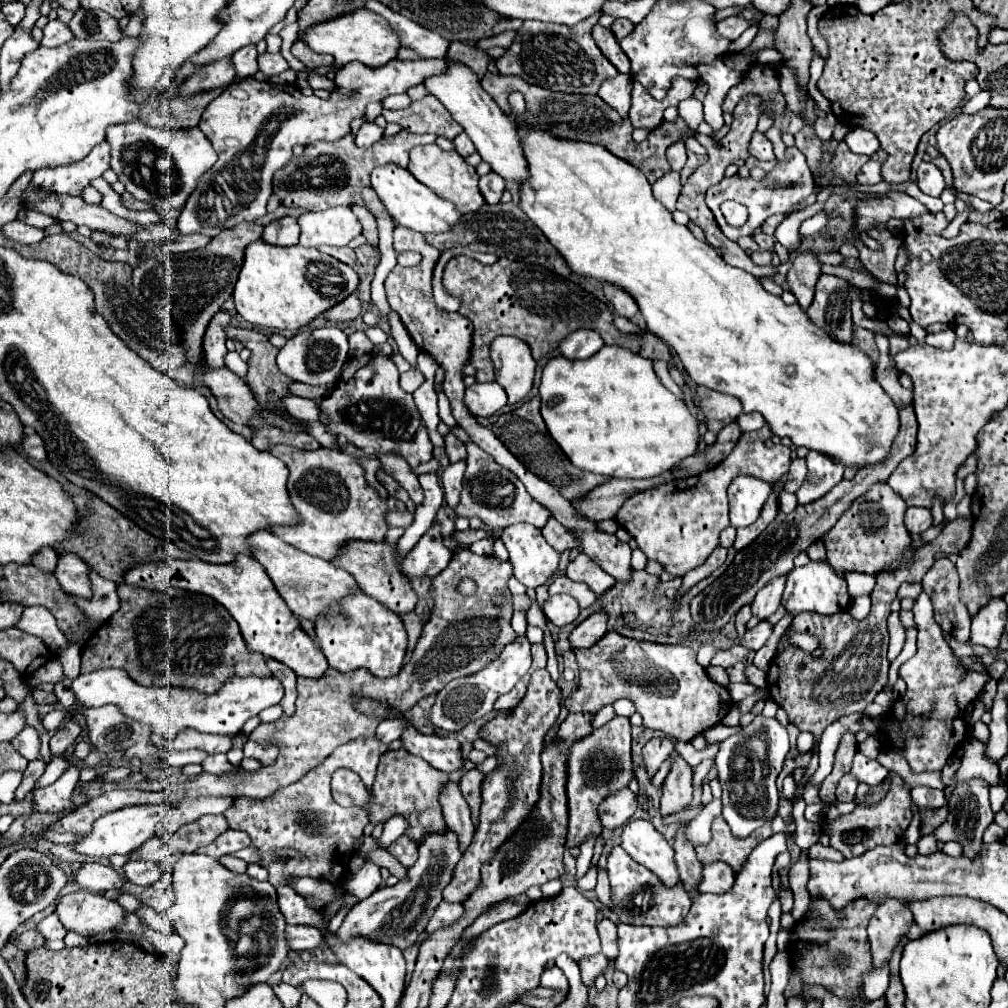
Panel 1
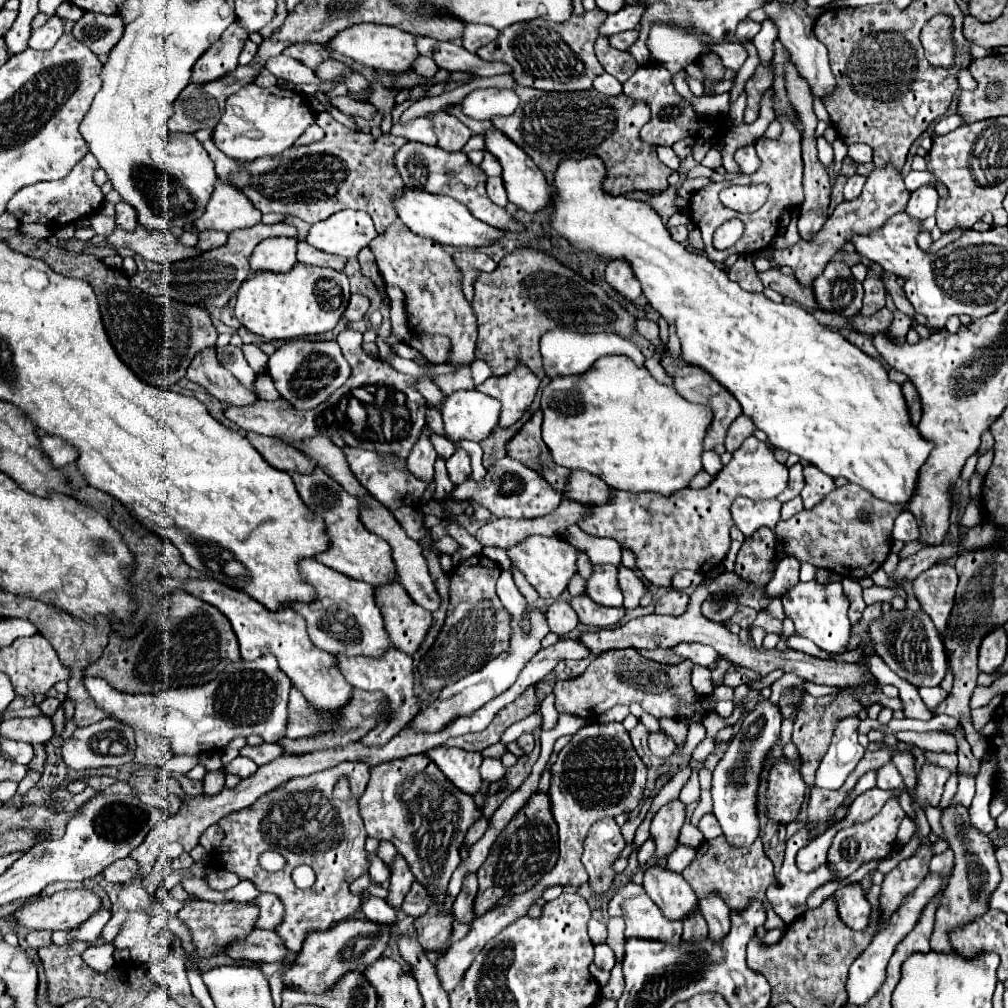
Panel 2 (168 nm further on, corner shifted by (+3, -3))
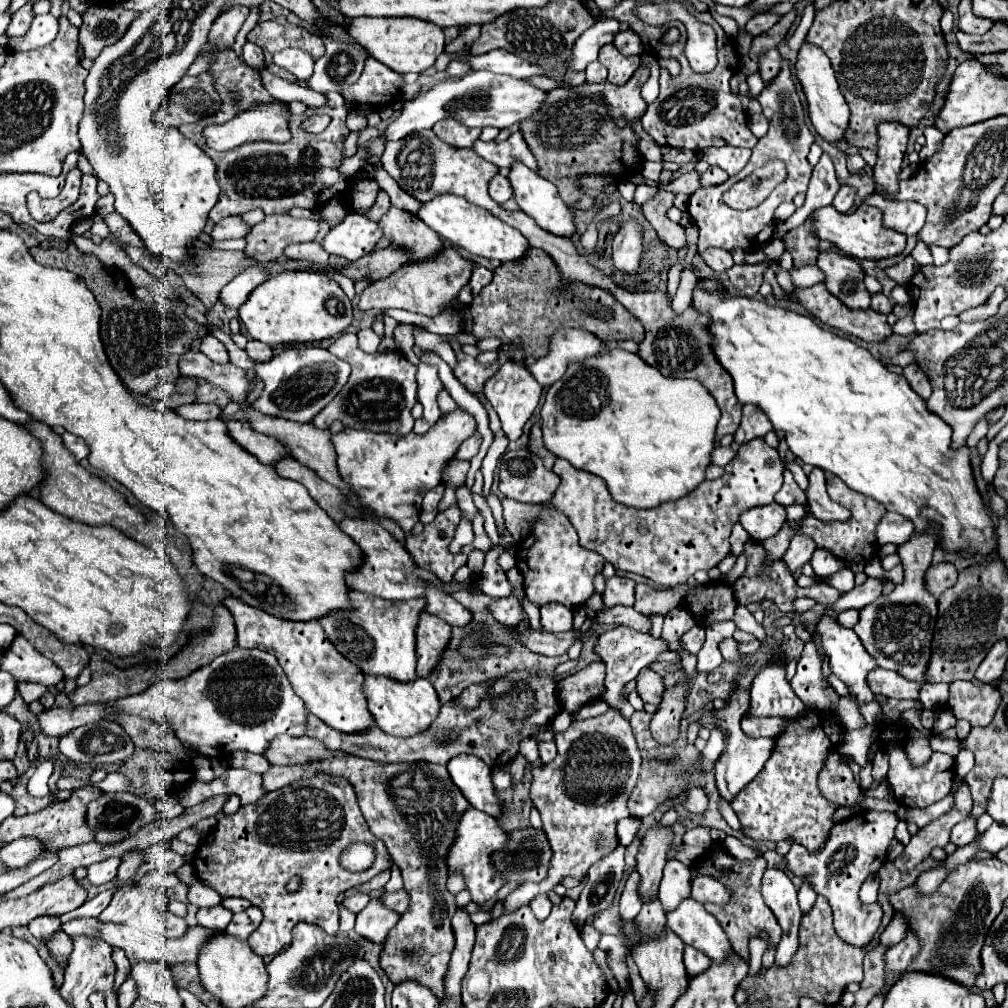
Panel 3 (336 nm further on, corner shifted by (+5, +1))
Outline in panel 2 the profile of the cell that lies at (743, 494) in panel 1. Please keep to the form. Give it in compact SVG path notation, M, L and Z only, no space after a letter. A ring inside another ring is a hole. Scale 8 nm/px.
M738 496L732 502L732 518L742 534L750 536L760 526L774 528L780 522L780 502L776 498L756 502L746 496Z

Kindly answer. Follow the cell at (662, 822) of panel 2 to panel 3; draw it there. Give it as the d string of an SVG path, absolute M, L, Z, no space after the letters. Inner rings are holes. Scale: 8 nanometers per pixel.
M654 826L642 840L636 858L636 872L640 874L638 894L642 900L652 900L658 896L658 884L670 848L672 848L672 832L668 828Z

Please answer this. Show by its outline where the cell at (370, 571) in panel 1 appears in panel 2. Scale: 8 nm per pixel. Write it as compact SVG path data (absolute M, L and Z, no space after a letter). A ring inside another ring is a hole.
M398 580L376 586L374 598L384 616L384 626L392 644L412 656L428 632L432 614L414 604Z

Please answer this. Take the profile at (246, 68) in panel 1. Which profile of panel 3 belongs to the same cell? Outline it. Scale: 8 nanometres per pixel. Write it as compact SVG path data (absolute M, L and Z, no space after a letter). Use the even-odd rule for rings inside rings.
M246 42L244 44L244 50L242 50L242 58L244 62L250 66L250 68L264 68L266 66L266 60L264 60L264 50L252 42Z

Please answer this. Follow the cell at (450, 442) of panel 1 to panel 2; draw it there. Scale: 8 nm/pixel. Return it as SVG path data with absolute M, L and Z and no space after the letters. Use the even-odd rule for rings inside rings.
M432 408L432 410L426 412L426 422L430 424L430 428L434 428L436 434L446 436L446 434L444 434L444 424L442 424L442 414L440 414L436 408Z

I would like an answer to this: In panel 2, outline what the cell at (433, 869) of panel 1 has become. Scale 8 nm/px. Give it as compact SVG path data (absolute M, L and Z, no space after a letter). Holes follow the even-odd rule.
M350 918L338 922L334 928L308 932L302 950L298 952L296 966L284 972L284 984L296 986L306 992L324 992L330 984L336 984L346 972L362 970L372 960L380 958L382 952L394 940L394 930L390 924L378 924L368 918Z

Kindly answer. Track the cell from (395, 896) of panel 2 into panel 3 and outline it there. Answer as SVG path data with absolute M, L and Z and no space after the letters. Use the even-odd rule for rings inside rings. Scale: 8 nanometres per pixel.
M372 898L368 906L356 916L356 926L354 926L354 932L360 938L366 938L376 944L382 944L386 940L388 932L396 926L400 918L396 912L380 906L382 906L380 898Z

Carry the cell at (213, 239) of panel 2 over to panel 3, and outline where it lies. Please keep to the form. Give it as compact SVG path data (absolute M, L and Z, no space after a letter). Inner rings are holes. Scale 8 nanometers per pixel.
M228 216L224 220L220 220L214 230L212 230L212 238L214 240L230 240L230 238L244 238L248 234L250 226L240 218L240 216Z

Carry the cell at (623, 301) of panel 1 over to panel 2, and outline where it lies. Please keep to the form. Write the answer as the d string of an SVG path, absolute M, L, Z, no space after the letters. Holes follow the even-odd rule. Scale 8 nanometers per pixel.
M614 260L606 266L604 278L620 296L624 296L630 302L638 300L640 294L642 294L638 280L634 280L634 274L630 272L630 266L622 264L620 260Z

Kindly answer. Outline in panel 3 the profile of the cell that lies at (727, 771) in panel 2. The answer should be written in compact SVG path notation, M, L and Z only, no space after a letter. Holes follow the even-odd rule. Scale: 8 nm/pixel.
M772 660L754 678L752 716L800 716L806 712L804 702L794 694L786 680L786 662Z

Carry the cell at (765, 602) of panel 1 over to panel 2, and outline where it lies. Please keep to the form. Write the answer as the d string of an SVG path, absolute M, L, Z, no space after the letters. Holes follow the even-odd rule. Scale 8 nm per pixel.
M786 556L786 560L782 560L782 564L778 564L778 568L774 570L770 584L766 584L764 598L768 600L780 598L786 590L798 584L798 570L800 570L800 562L794 560L794 556Z

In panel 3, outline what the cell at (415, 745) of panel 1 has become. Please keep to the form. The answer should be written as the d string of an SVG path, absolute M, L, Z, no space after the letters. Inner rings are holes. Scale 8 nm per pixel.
M458 756L456 760L450 760L448 772L472 808L482 810L494 818L500 816L504 800L500 800L492 784L492 770L484 768L476 756Z

